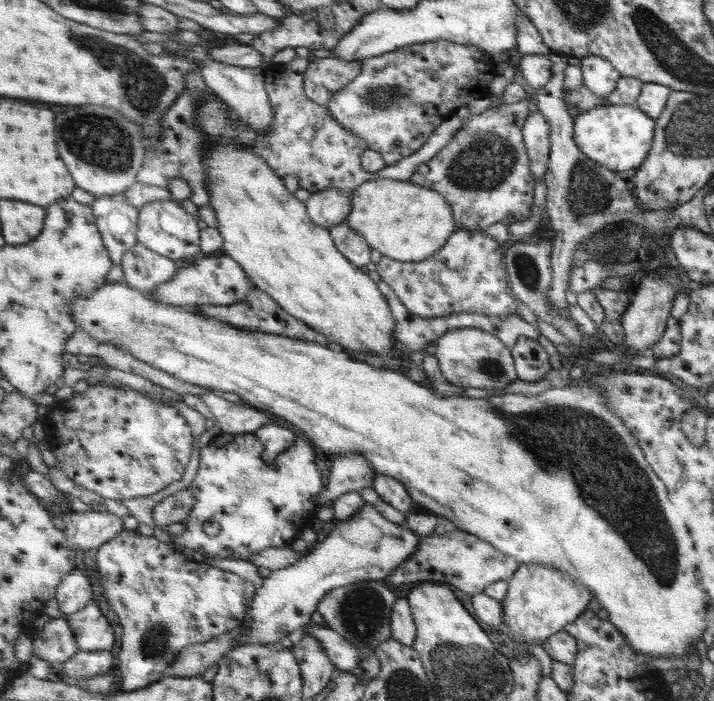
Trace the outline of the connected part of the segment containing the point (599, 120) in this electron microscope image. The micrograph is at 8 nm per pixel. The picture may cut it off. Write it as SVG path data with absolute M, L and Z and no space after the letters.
M637 104L603 105L591 110L575 112L575 142L578 142L579 148L591 158L592 161L598 162L601 166L606 166L609 170L625 172L625 170L633 170L633 168L638 169L649 156L650 147L653 145L655 137L656 121L649 117L650 116L644 110L641 110Z

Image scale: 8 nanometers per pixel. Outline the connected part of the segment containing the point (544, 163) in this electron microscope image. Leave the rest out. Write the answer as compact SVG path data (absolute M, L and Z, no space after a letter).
M537 110L530 114L523 128L524 141L528 148L528 154L532 160L532 170L537 181L544 178L550 161L552 147L551 128L547 124L545 115Z

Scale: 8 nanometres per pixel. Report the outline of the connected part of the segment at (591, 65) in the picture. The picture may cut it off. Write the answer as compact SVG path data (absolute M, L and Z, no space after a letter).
M599 56L583 58L581 61L584 85L606 99L617 88L618 80L622 77L621 72L609 60Z

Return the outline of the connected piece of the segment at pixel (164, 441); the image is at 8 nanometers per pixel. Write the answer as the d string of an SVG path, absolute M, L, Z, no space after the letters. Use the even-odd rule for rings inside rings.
M101 380L95 385L89 386L84 393L76 393L70 400L58 401L46 410L43 410L41 422L43 423L45 430L45 438L51 447L56 460L57 467L60 468L64 474L71 479L76 485L81 486L84 489L92 490L97 493L101 498L110 500L130 500L131 498L140 498L143 496L152 496L165 490L171 484L179 482L185 474L185 468L189 464L189 458L191 458L191 450L193 450L195 438L191 434L191 426L187 424L187 420L181 414L179 410L173 406L168 406L163 402L152 400L142 394L139 390L133 390L131 387L124 385L124 387L115 387L107 385L105 380Z

